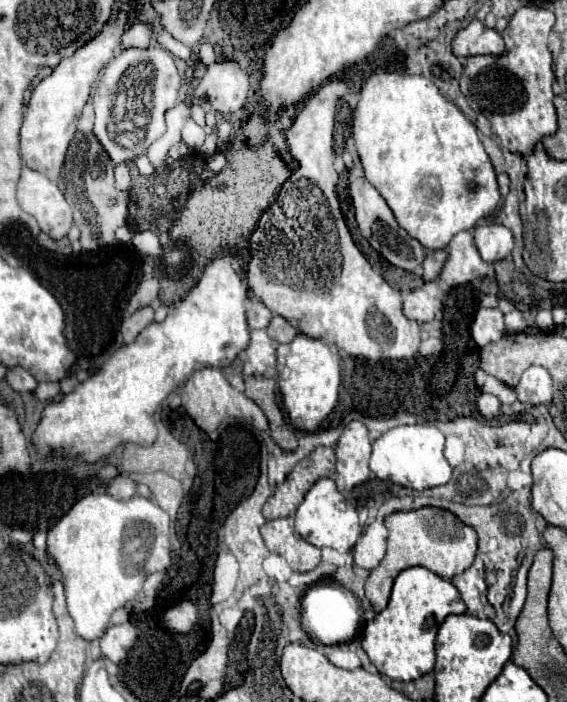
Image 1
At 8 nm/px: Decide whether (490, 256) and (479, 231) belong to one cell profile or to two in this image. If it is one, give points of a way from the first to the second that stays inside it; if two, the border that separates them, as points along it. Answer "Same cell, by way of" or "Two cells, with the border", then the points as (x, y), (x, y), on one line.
Same cell, by way of (480, 244)

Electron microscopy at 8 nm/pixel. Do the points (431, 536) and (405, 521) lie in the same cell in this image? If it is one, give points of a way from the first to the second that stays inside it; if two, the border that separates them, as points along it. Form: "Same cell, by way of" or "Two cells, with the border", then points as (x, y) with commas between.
Same cell, by way of (432, 533)

